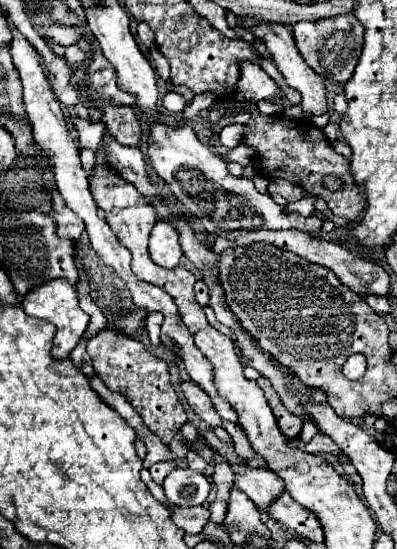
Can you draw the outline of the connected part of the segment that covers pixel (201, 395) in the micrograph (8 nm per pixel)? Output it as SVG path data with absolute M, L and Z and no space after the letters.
M182 381L180 389L188 401L188 405L192 407L192 411L208 425L208 427L216 427L222 423L220 415L214 411L214 405L210 401L210 397L192 381Z

